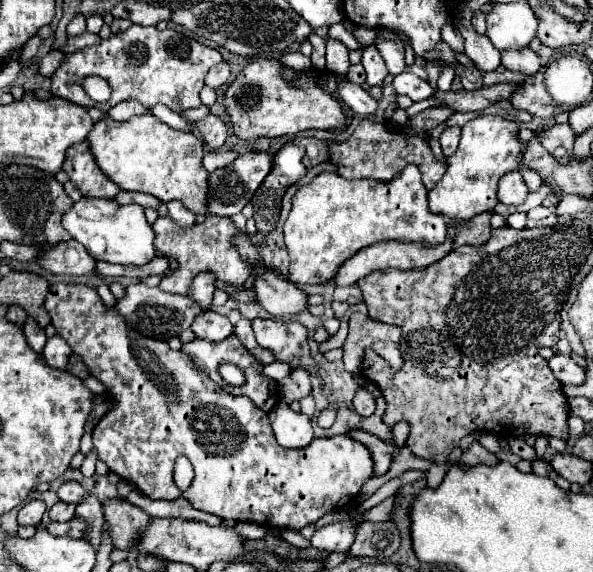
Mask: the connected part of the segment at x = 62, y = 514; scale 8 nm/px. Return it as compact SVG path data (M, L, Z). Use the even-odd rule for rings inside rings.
M56 502L52 508L50 508L50 518L52 522L68 522L74 518L74 504L64 504L64 502Z

